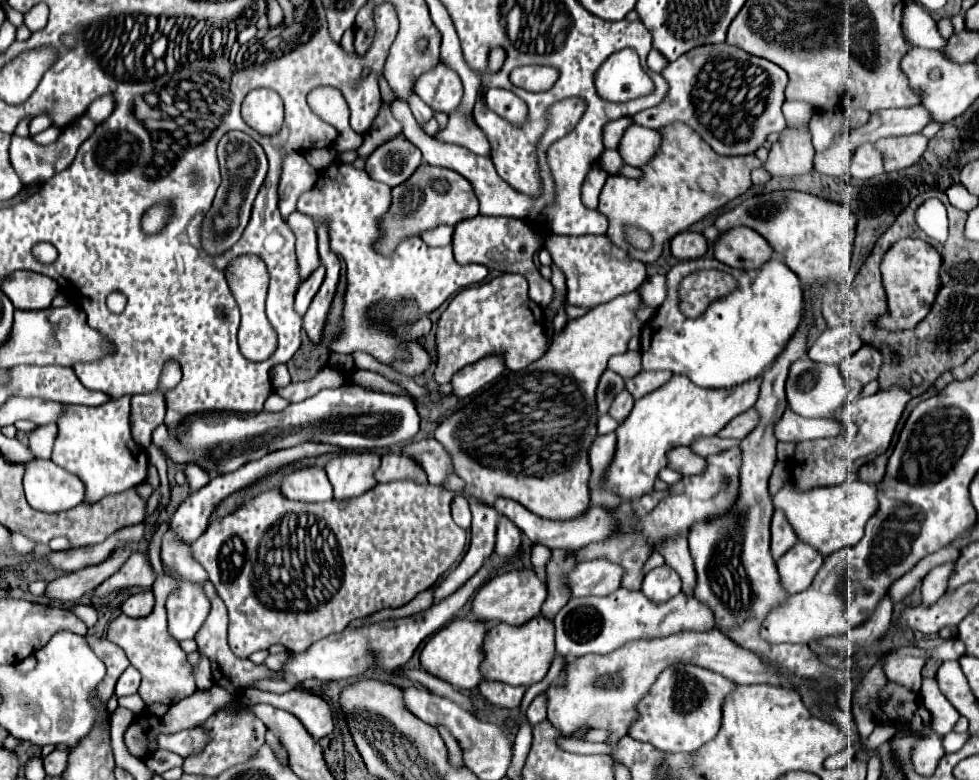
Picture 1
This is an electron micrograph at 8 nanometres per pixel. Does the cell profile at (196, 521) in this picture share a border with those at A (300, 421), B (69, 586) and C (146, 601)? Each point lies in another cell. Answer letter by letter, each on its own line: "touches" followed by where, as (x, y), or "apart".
A: touches (278, 450)
B: apart
C: apart

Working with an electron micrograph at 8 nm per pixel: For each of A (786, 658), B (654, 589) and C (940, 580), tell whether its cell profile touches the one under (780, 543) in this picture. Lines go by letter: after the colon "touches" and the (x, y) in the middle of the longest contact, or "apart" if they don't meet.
A: touches (769, 541)
B: apart
C: apart

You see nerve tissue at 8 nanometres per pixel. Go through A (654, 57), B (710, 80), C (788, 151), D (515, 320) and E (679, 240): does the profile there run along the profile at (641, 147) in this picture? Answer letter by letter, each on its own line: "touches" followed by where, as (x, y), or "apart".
A: apart
B: touches (645, 126)
C: apart
D: apart
E: apart

